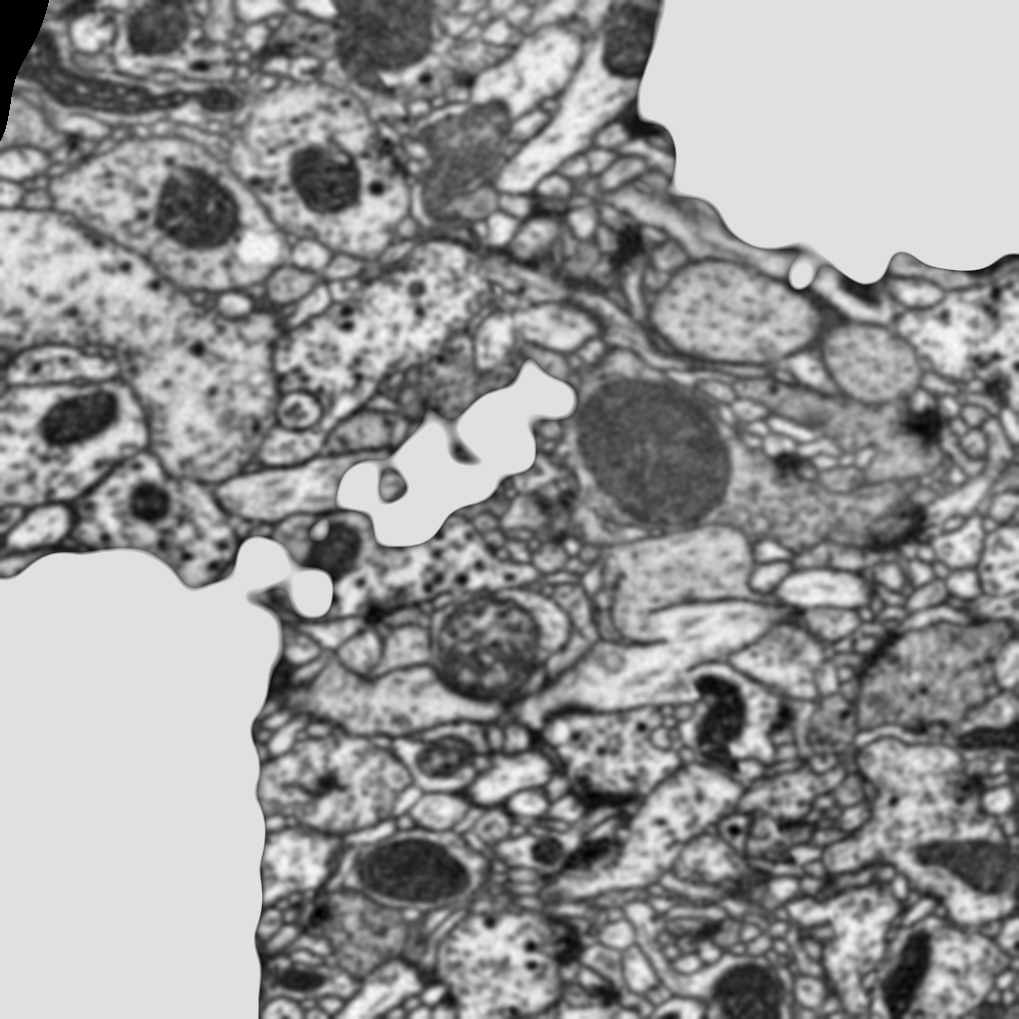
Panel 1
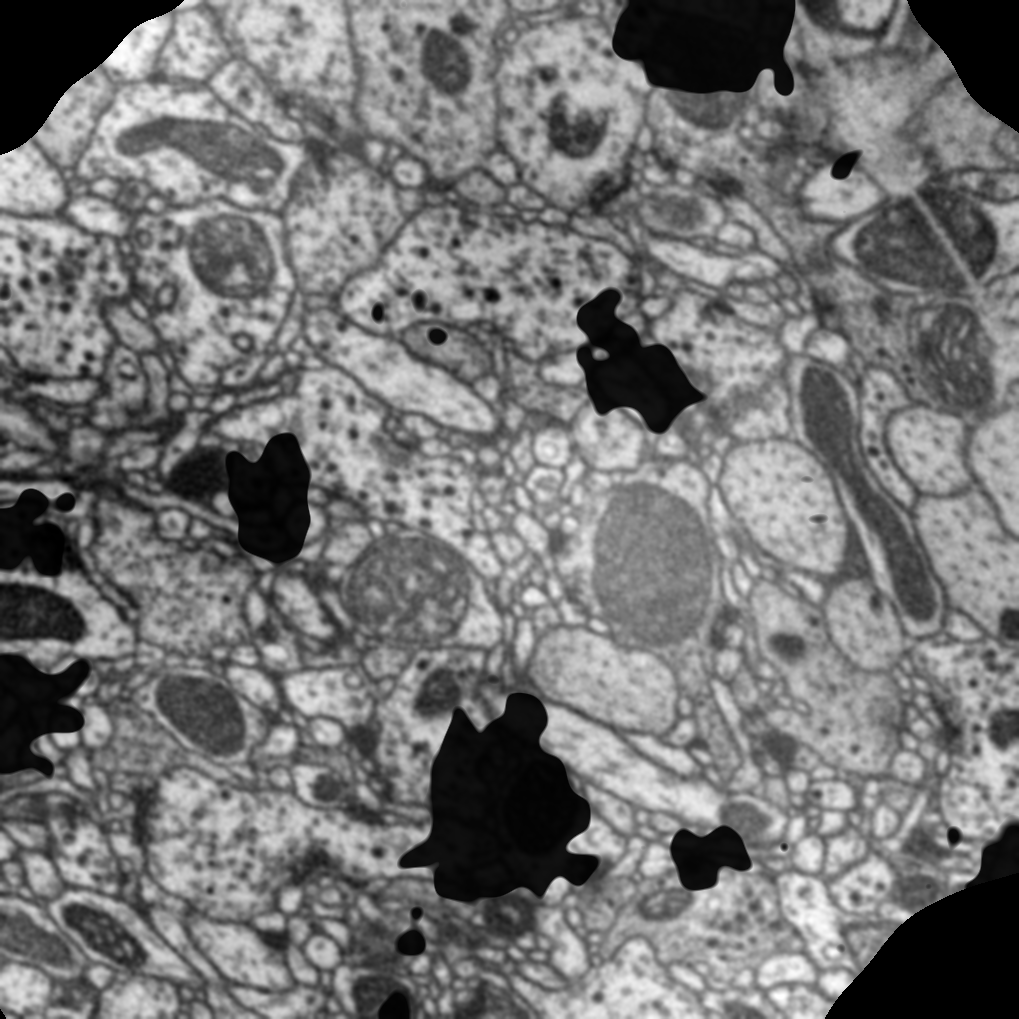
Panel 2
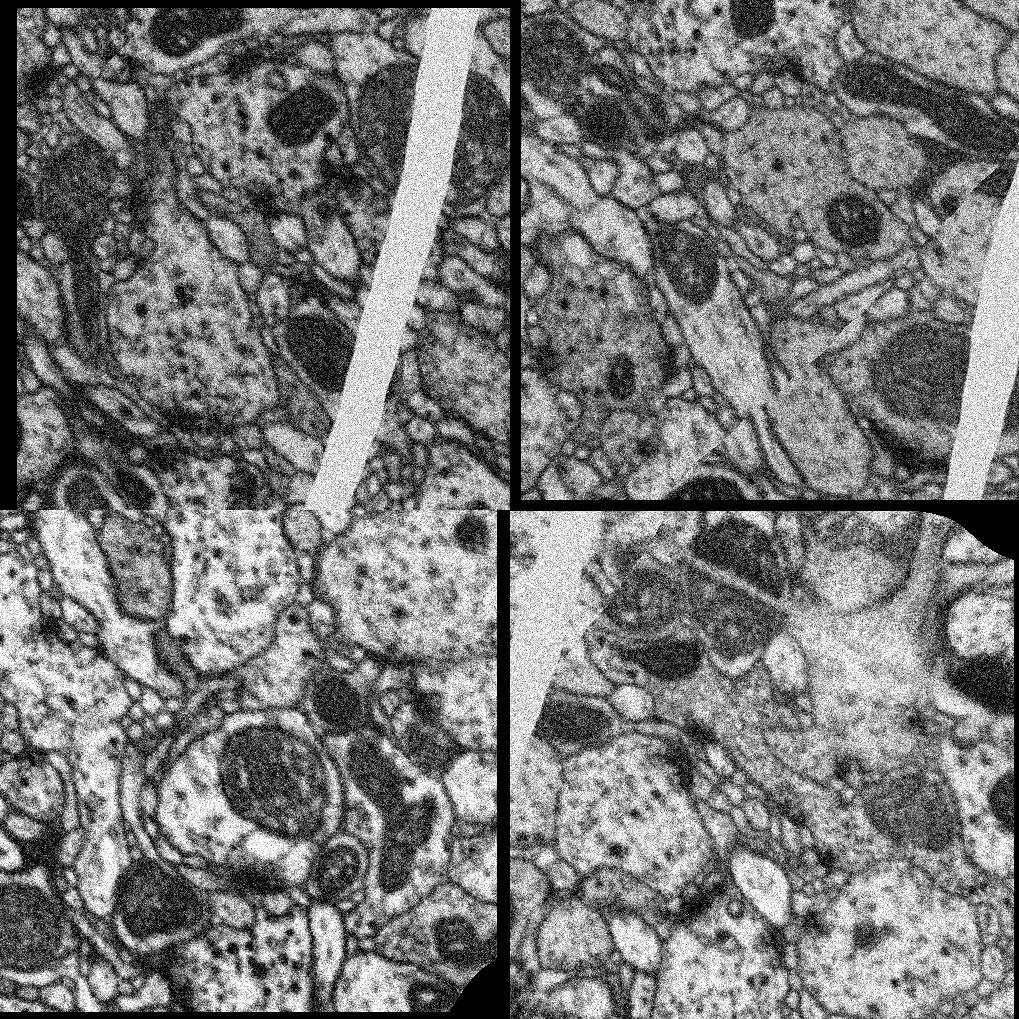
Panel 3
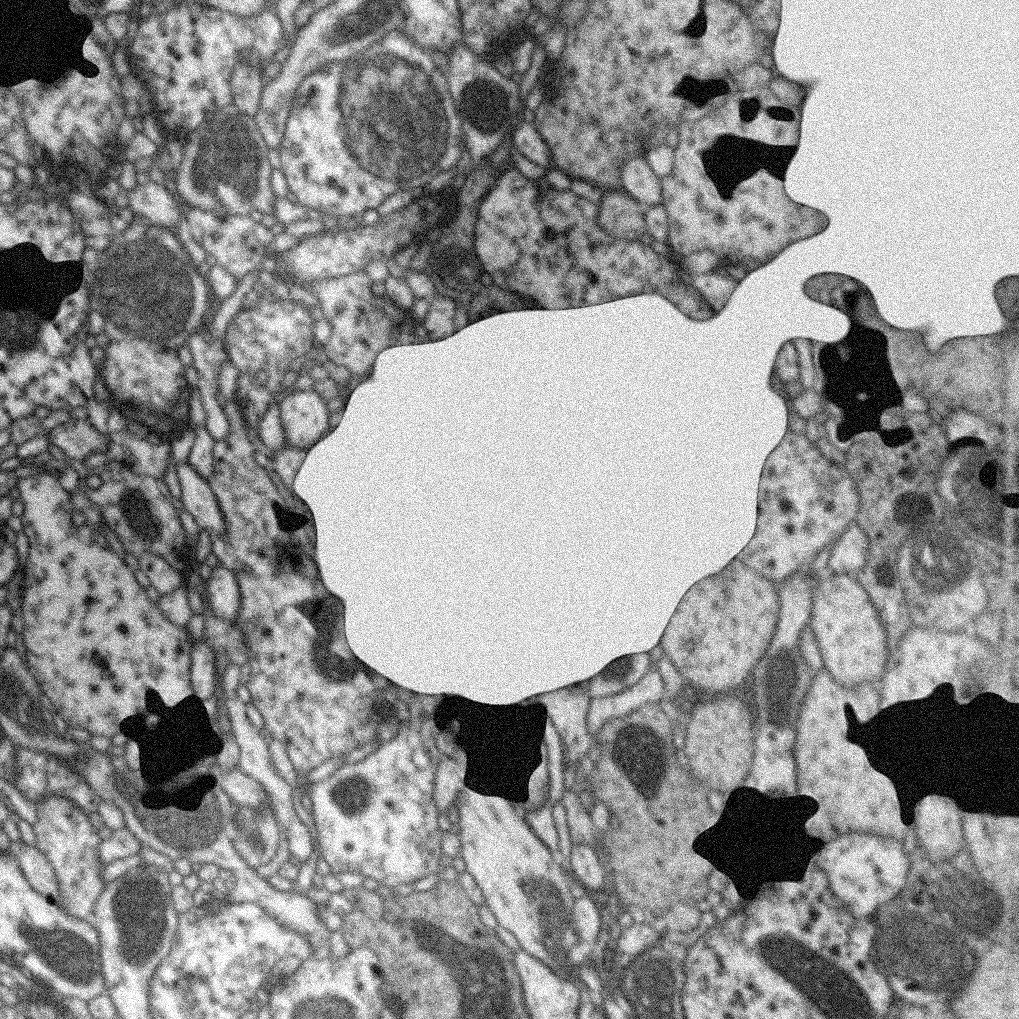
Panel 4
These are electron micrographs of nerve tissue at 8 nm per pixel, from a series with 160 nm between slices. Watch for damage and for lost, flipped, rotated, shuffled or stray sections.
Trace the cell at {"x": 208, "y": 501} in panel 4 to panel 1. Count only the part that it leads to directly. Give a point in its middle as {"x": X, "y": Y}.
{"x": 510, "y": 773}

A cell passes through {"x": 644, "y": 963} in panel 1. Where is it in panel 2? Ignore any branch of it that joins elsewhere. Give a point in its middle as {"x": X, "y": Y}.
{"x": 322, "y": 950}

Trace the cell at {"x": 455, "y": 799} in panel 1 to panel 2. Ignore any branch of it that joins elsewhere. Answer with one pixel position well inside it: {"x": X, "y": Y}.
{"x": 257, "y": 685}

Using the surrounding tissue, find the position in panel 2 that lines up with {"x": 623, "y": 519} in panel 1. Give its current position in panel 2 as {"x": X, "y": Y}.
{"x": 589, "y": 604}

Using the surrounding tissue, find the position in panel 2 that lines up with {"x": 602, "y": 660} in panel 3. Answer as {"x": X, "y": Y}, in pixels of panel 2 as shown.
{"x": 881, "y": 386}

